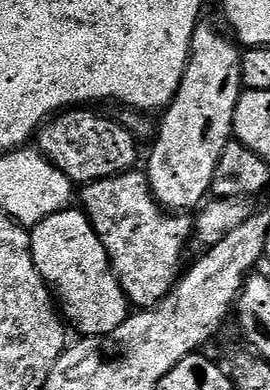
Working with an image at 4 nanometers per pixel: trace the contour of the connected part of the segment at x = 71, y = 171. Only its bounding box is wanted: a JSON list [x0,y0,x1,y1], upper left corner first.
[38,107,140,187]

